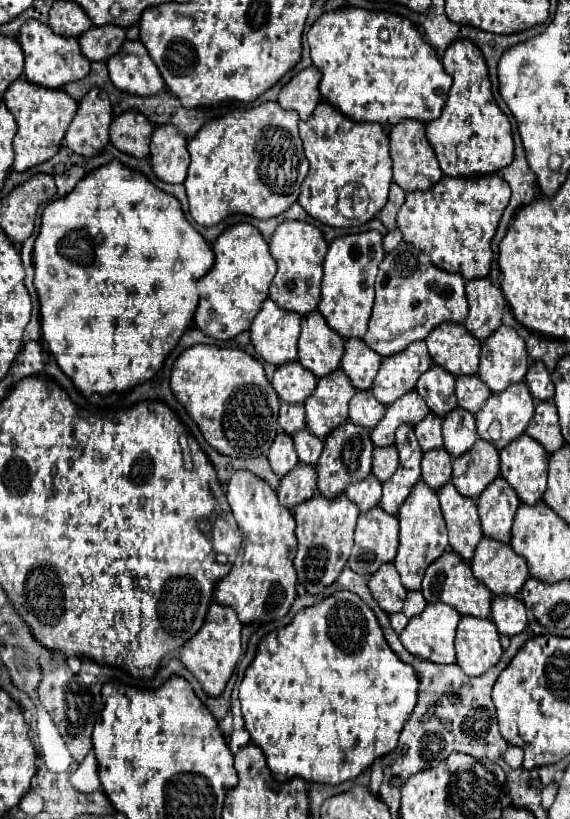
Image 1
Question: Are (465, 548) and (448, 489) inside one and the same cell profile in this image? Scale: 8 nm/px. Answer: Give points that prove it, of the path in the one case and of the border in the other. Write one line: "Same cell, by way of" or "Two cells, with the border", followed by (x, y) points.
Same cell, by way of (449, 514)

